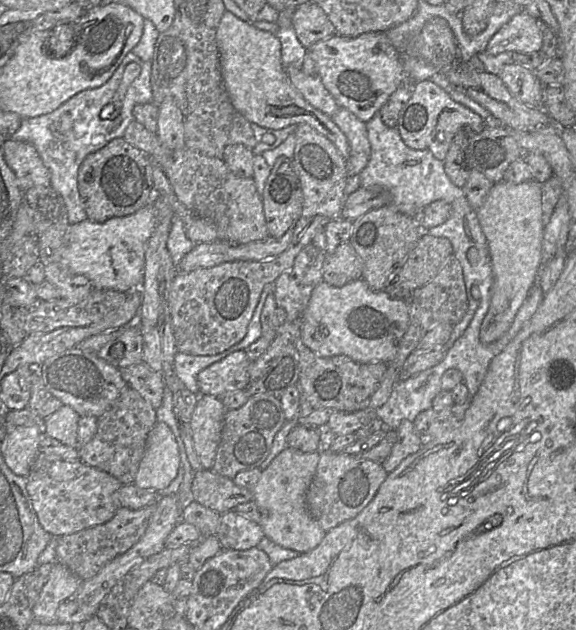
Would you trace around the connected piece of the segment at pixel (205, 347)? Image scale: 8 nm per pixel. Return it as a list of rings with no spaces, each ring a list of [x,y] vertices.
[[[324,216],[300,217],[293,226],[293,238],[289,247],[276,257],[264,261],[228,261],[210,268],[190,272],[177,272],[171,282],[166,309],[171,318],[172,331],[178,352],[190,355],[216,355],[240,342],[247,333],[249,322],[257,307],[264,287],[274,281],[294,263],[299,252],[311,244],[315,235],[323,231],[329,221]]]

